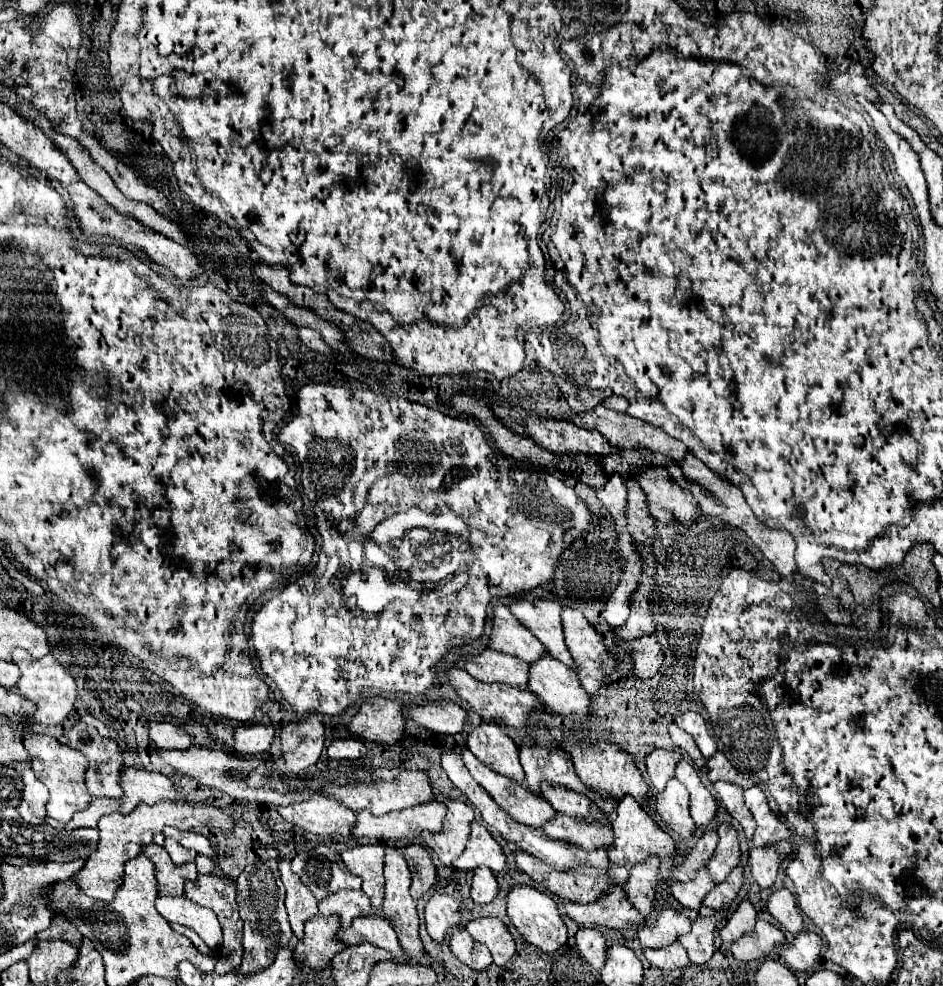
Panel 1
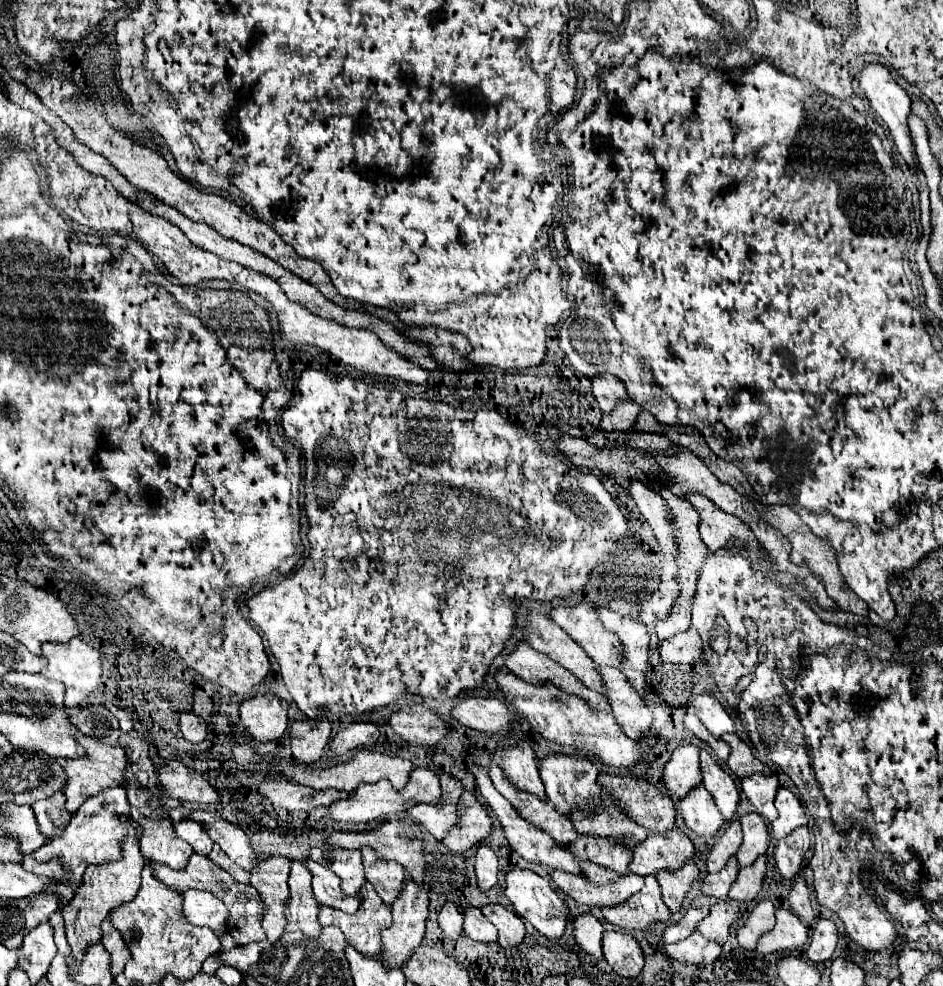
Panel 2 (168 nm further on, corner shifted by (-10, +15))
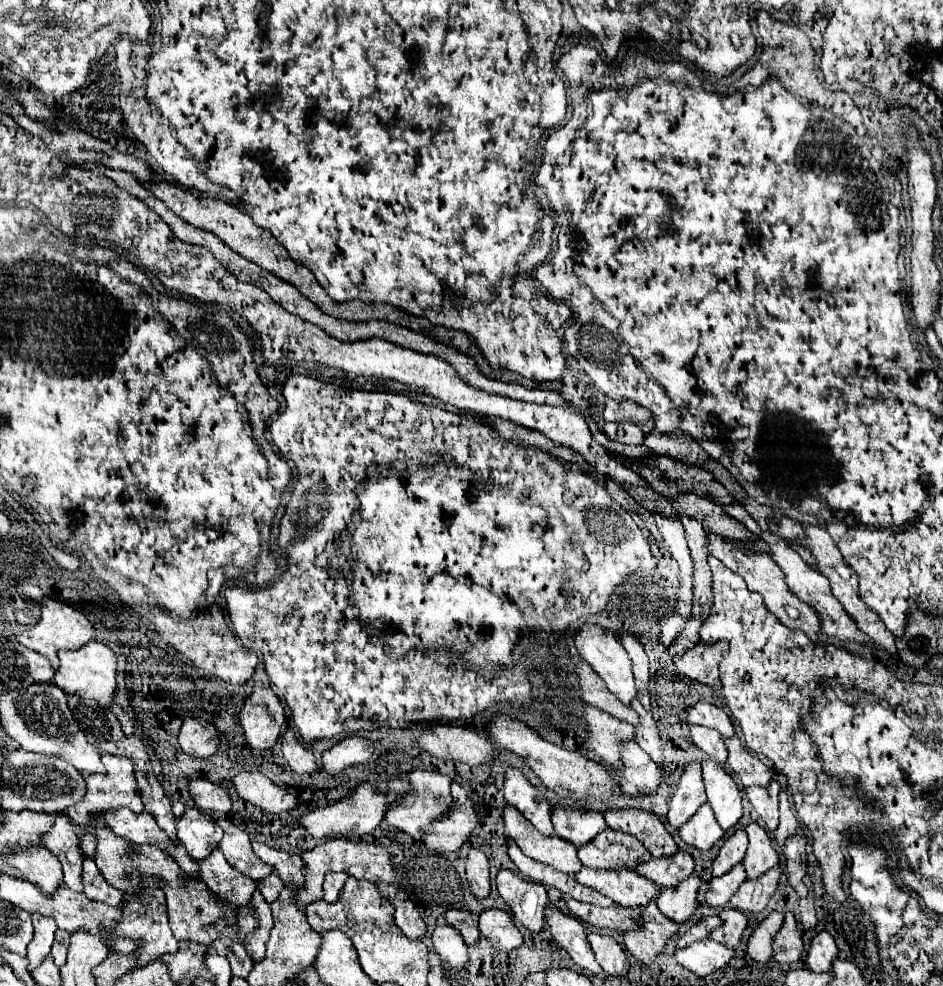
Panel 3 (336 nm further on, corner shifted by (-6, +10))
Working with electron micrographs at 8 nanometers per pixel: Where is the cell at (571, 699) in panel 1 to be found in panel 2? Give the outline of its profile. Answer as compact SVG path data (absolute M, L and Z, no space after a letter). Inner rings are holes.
M601 666L599 672L607 686L611 712L621 724L623 732L629 734L629 738L633 738L635 742L643 740L651 730L651 712L645 700L629 684L629 678L623 676L617 668Z

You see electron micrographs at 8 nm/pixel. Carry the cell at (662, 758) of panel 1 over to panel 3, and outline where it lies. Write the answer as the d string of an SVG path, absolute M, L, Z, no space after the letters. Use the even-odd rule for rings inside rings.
M693 761L681 769L677 787L669 799L667 821L671 827L679 829L683 823L693 817L693 813L707 801L703 781L701 781L701 763Z

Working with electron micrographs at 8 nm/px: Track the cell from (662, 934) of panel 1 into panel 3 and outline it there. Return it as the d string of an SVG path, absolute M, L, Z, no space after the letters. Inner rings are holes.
M713 915L713 917L703 917L703 919L697 921L697 923L687 931L687 933L683 933L683 935L677 939L677 949L689 947L689 945L695 943L695 941L707 939L709 933L711 933L717 925L721 925L721 921L719 921L717 915Z

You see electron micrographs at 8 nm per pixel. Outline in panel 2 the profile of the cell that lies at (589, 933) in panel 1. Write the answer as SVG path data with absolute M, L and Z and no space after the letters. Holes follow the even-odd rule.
M579 914L573 920L573 934L579 948L597 960L603 958L603 952L601 952L603 930L605 930L603 924L593 914Z

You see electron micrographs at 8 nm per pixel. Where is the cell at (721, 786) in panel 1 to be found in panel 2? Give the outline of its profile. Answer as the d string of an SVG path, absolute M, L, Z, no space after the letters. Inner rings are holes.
M753 774L747 778L741 778L743 794L749 798L749 802L757 808L757 814L761 814L767 822L773 822L777 818L775 808L775 794L779 788L777 776L765 776L765 774Z

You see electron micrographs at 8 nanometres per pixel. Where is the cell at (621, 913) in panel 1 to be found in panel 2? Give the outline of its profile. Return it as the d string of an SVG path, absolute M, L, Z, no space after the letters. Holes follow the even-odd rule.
M645 876L643 890L631 896L625 904L619 904L617 908L603 908L601 912L611 924L627 932L643 930L651 924L667 922L673 918L673 912L669 912L661 900L661 888L655 876Z

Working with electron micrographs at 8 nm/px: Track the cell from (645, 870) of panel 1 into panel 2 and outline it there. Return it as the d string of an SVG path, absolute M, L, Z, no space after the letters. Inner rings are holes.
M687 862L681 870L675 872L657 872L655 874L661 890L663 890L663 902L669 906L671 912L681 910L681 902L687 896L691 882L699 878L699 868L695 862Z

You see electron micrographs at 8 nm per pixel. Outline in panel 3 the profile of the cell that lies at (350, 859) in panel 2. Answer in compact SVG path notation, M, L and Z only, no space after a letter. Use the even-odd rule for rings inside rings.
M327 873L325 875L325 881L323 881L323 893L325 893L325 901L333 903L333 901L339 901L339 895L341 895L341 889L347 881L347 873Z

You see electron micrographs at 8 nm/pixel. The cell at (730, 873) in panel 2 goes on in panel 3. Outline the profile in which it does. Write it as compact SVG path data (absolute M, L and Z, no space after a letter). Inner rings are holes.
M735 865L729 873L725 873L723 877L713 877L709 883L709 889L705 893L705 901L711 907L727 907L731 895L739 889L739 885L745 881L745 869L743 865Z

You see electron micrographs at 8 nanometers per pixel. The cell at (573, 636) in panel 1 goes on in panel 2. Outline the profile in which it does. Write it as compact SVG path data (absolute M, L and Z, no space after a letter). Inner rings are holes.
M597 608L597 616L601 618L601 622L605 624L607 630L617 632L619 640L623 642L623 650L625 650L625 664L619 668L633 684L633 688L637 688L637 692L641 692L641 696L647 696L647 658L649 658L649 630L645 624L641 624L639 620L633 618L623 618L607 608Z

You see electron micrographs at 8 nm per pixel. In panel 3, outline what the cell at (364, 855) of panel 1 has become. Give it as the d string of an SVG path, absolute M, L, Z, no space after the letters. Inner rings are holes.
M377 881L379 893L389 899L395 907L395 923L399 923L399 929L409 939L421 939L425 935L425 921L419 917L413 901L409 901L407 893L395 885L387 885L383 881Z

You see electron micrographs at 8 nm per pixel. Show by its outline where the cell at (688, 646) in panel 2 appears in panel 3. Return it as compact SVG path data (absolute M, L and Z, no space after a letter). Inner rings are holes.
M699 641L693 647L689 647L683 655L675 655L673 663L678 673L690 680L701 681L705 685L711 685L713 689L721 689L719 671L717 671L721 657L723 653L719 645L709 645Z

